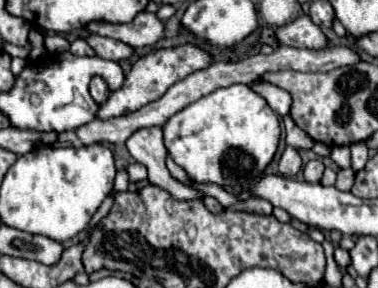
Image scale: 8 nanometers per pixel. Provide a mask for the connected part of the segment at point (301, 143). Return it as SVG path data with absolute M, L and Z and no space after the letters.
M291 117L283 119L283 123L285 123L285 131L287 131L285 141L287 141L289 147L293 147L293 149L297 149L297 151L303 151L303 149L311 149L311 147L313 147L315 141L313 141L305 131L301 131Z

